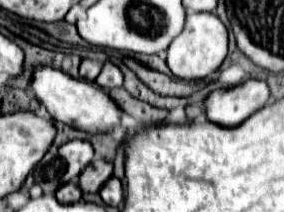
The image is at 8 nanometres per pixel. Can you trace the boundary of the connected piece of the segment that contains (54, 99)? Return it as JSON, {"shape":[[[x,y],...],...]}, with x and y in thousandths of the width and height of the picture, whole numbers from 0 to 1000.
{"shape":[[[130,316],[116,373],[109,373],[109,410],[123,458],[158,486],[173,542],[194,571],[236,580],[264,608],[285,608],[299,627],[391,627],[398,599],[412,599],[426,580],[426,505],[384,458],[377,429],[363,429],[356,410],[342,410],[335,392],[292,382],[292,373],[264,373],[236,344],[215,344],[187,316]]]}

